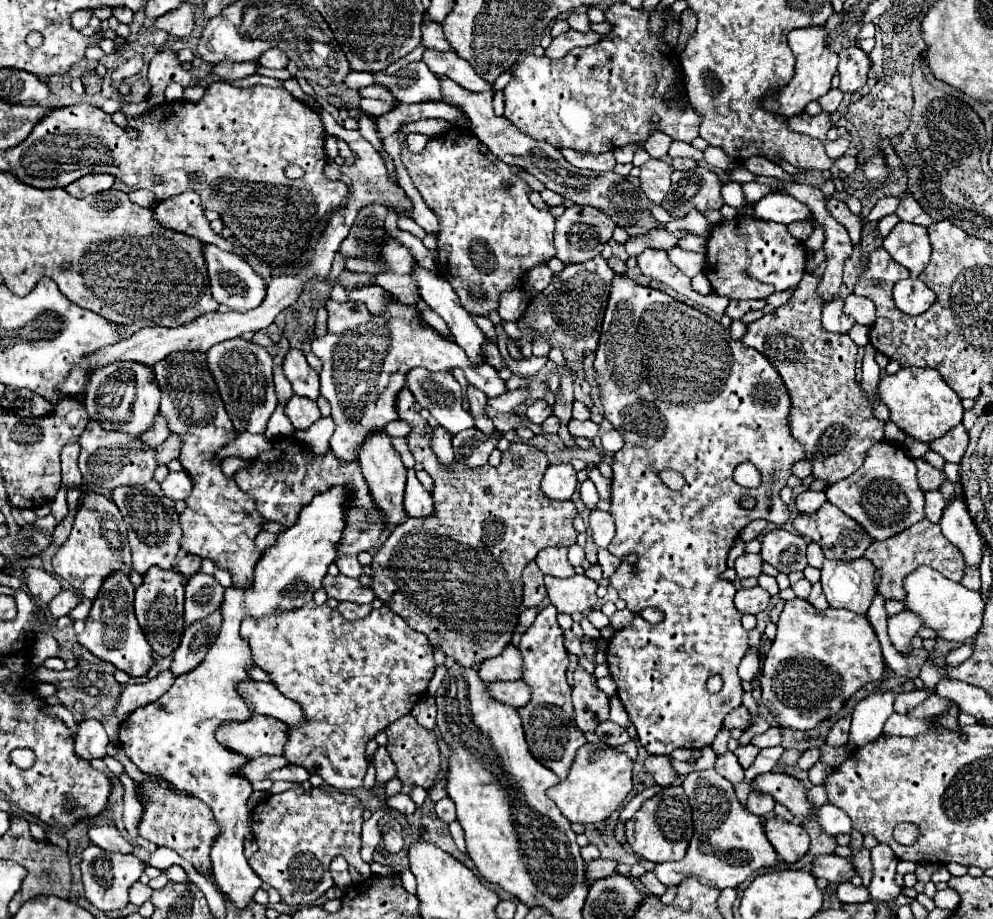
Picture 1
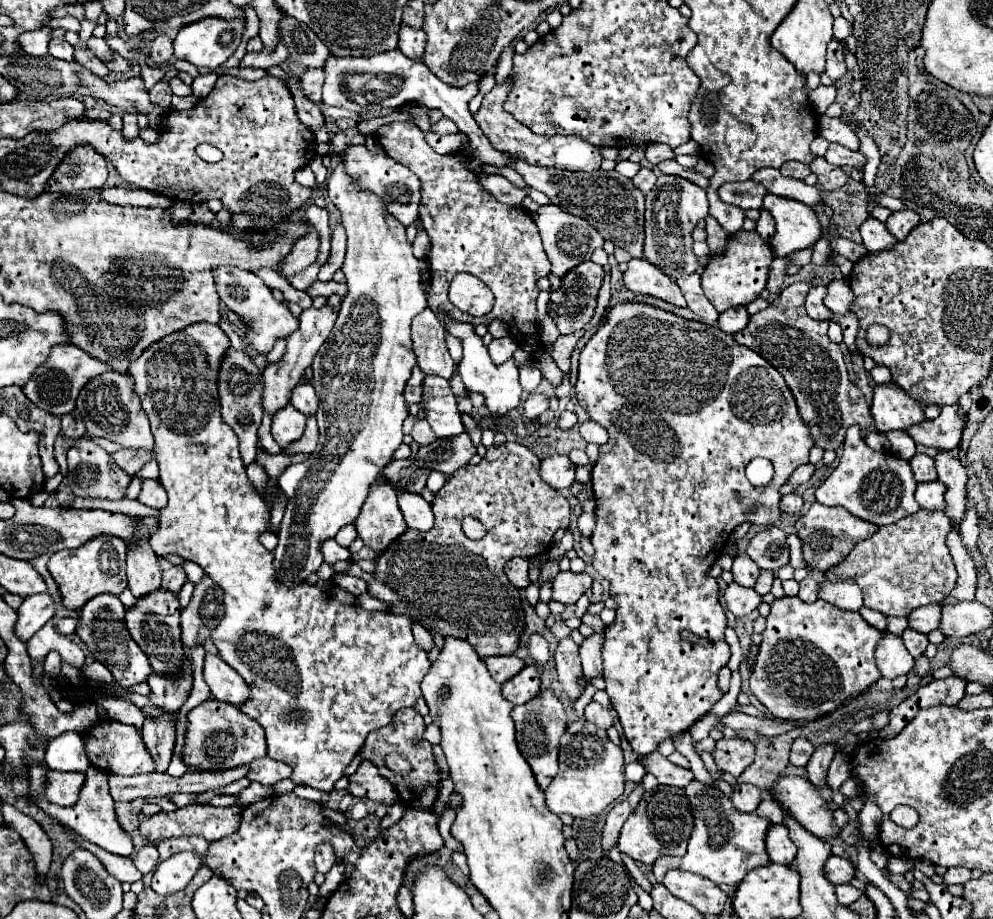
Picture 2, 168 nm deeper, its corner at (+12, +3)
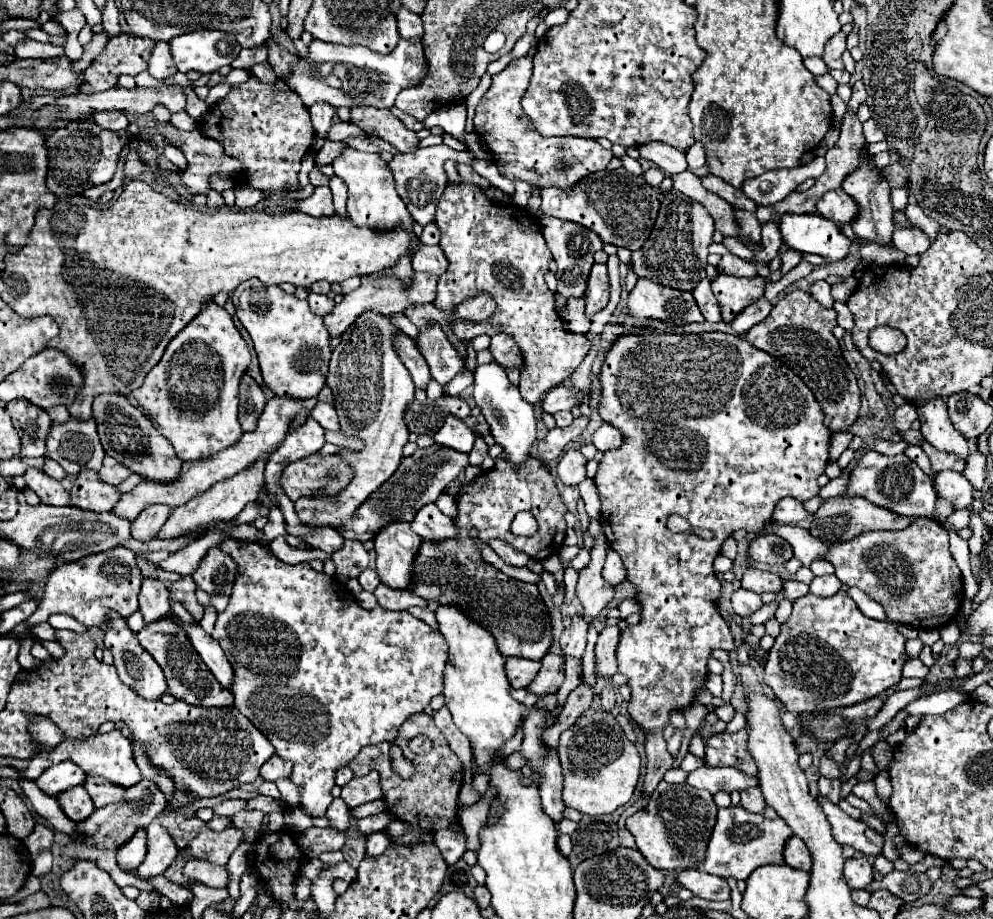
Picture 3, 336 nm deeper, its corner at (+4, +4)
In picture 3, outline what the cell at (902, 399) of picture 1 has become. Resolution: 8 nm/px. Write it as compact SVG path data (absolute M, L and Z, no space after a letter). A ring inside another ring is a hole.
M903 403L901 407L895 409L895 415L893 415L893 427L901 433L901 431L907 431L911 429L911 423L917 419L917 409L913 403Z

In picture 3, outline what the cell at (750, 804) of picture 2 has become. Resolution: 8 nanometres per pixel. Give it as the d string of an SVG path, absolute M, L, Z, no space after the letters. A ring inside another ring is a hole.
M753 787L753 789L745 789L741 793L741 807L745 807L751 813L763 813L765 809L765 801L761 797L761 787Z

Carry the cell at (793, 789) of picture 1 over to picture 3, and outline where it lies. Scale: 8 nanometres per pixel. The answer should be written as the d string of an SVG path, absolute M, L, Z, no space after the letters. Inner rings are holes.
M823 795L815 797L817 803L821 803L821 809L827 817L827 821L831 823L831 831L837 843L841 845L851 845L853 849L865 853L865 855L879 855L883 849L883 835L875 833L873 829L869 829L861 819L853 819L847 813L843 813L843 809L835 803L831 803L829 799L825 799Z

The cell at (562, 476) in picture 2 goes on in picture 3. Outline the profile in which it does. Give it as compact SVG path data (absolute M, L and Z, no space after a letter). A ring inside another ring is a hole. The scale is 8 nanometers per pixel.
M569 449L557 463L557 475L565 485L579 485L585 479L585 465L587 459L579 451Z

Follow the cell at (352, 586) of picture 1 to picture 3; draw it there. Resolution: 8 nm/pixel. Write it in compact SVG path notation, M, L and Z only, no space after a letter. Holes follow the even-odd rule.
M365 569L357 579L359 579L359 583L361 583L361 587L363 587L365 591L375 591L375 587L381 583L379 575L377 575L373 569Z

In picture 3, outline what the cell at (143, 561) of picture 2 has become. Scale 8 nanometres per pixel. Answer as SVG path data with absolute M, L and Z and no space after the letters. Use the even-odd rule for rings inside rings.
M153 577L143 579L139 593L139 611L143 613L145 623L161 619L171 611L169 591L161 579L153 579Z

